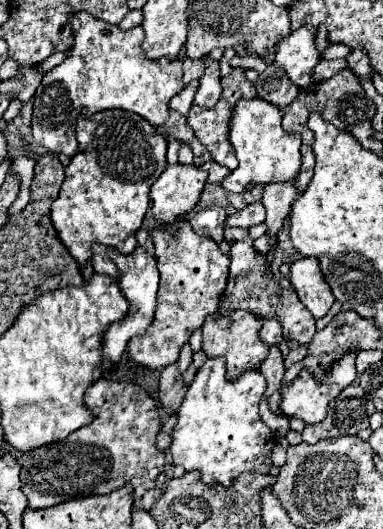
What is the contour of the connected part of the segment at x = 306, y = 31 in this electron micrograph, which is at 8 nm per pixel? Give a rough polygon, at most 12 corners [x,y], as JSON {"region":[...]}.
{"region":[[317,28],[293,30],[275,46],[275,62],[301,88],[315,88],[323,58]]}

